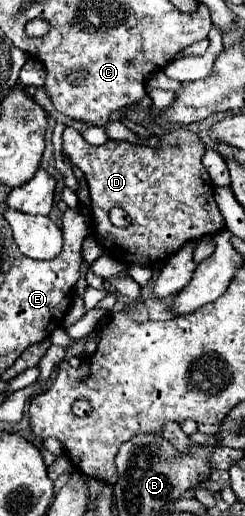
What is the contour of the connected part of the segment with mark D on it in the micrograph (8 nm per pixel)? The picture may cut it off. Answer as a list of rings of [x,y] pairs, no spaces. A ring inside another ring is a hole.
[[[66,127],[64,129],[64,155],[82,169],[88,189],[90,189],[90,219],[96,241],[110,253],[114,259],[126,265],[140,265],[150,267],[154,263],[166,261],[174,255],[182,245],[194,239],[202,239],[204,235],[214,235],[224,229],[224,219],[214,203],[214,183],[206,175],[202,165],[204,143],[198,135],[188,129],[170,129],[168,133],[160,135],[160,143],[156,147],[148,145],[132,145],[128,141],[106,141],[104,145],[90,145],[82,139],[82,135]],[[112,207],[122,207],[130,217],[130,227],[114,227],[108,219],[108,211]]]

